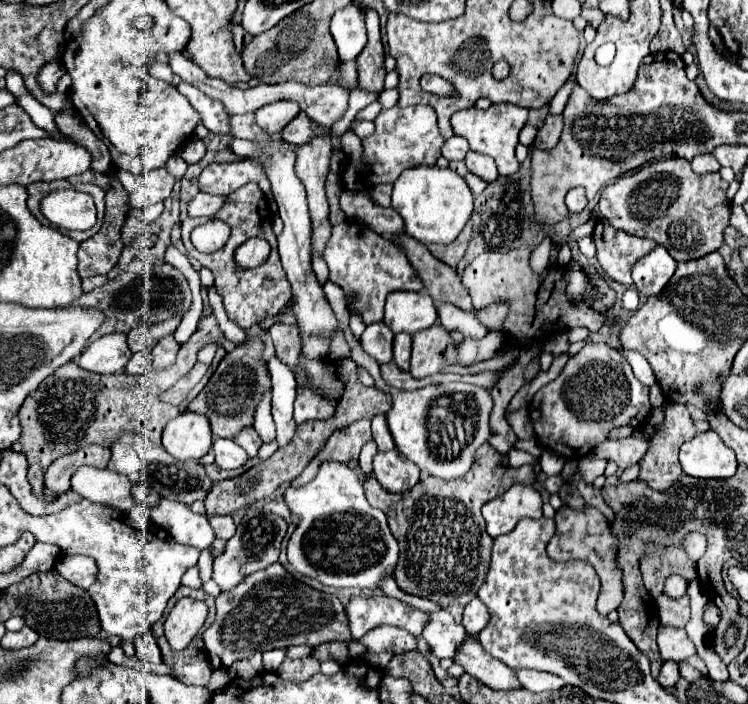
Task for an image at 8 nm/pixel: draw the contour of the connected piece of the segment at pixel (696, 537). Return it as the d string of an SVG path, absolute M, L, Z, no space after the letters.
M691 532L691 534L687 534L687 536L683 538L683 544L681 544L681 546L683 546L687 558L693 560L693 562L697 562L697 560L703 556L703 552L705 552L705 544L707 544L707 540L705 540L703 534Z

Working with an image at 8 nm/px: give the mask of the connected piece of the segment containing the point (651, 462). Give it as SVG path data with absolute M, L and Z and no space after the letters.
M667 402L663 406L663 410L665 410L665 422L661 424L663 432L659 432L659 434L655 434L651 438L651 448L639 462L639 468L641 468L639 470L639 480L649 484L649 488L655 488L655 490L661 490L661 492L673 488L681 480L681 466L679 466L679 458L677 458L679 456L679 448L681 448L683 442L691 440L697 434L695 424L693 424L685 404Z

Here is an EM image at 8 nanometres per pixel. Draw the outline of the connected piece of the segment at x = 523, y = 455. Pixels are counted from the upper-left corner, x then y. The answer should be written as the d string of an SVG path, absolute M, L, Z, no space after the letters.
M511 450L507 456L509 456L509 462L511 462L513 468L521 468L521 466L525 466L525 464L535 466L535 464L539 462L537 456L533 456L533 454L529 454L529 452L523 452L523 450Z

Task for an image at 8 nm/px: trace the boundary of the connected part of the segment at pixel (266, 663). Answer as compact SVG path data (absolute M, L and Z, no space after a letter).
M275 649L262 653L263 667L265 671L277 671L285 659L286 649Z

